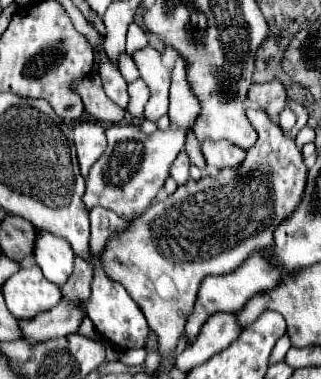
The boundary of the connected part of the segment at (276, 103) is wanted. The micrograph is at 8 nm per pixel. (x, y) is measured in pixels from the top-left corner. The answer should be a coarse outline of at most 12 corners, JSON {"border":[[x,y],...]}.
{"border":[[280,80],[252,84],[248,100],[278,116],[286,106]]}

